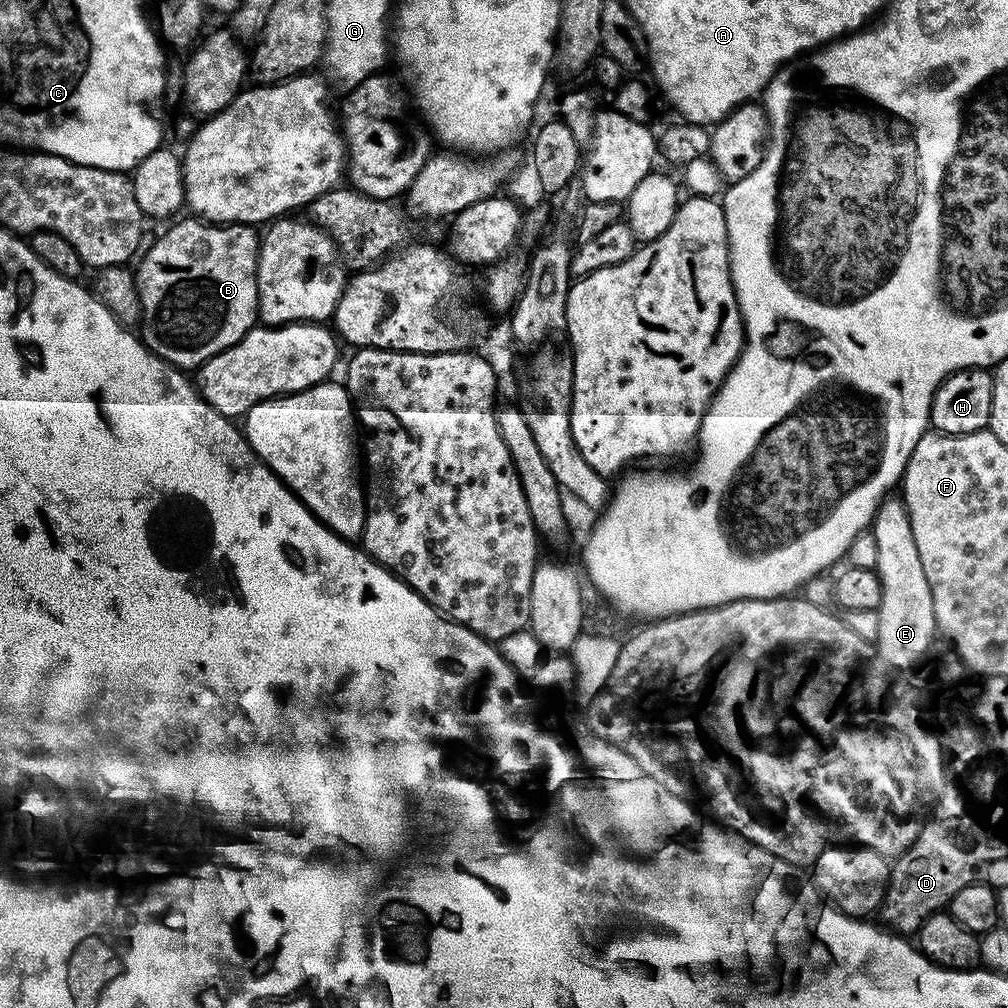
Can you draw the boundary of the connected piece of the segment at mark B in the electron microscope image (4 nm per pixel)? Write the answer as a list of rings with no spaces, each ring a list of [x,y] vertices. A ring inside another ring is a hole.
[[[200,218],[192,220],[177,219],[169,232],[164,232],[148,248],[148,253],[144,257],[141,255],[140,269],[135,269],[136,290],[140,295],[140,322],[138,325],[138,336],[144,347],[150,349],[160,360],[165,360],[167,364],[181,370],[199,369],[211,356],[217,356],[222,350],[234,346],[244,337],[247,332],[252,331],[258,320],[256,310],[256,253],[258,251],[258,236],[249,225],[246,224],[217,224],[215,222],[205,222]]]

